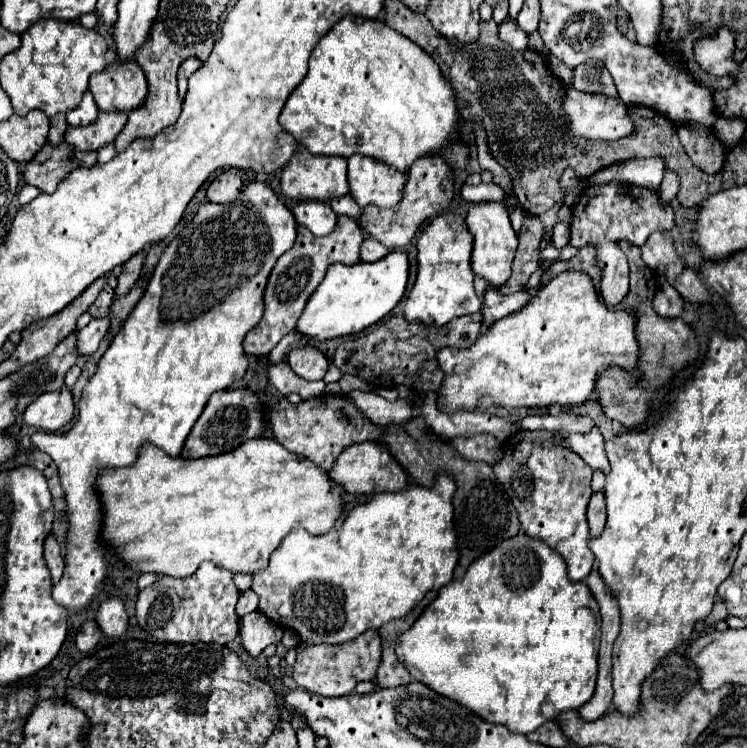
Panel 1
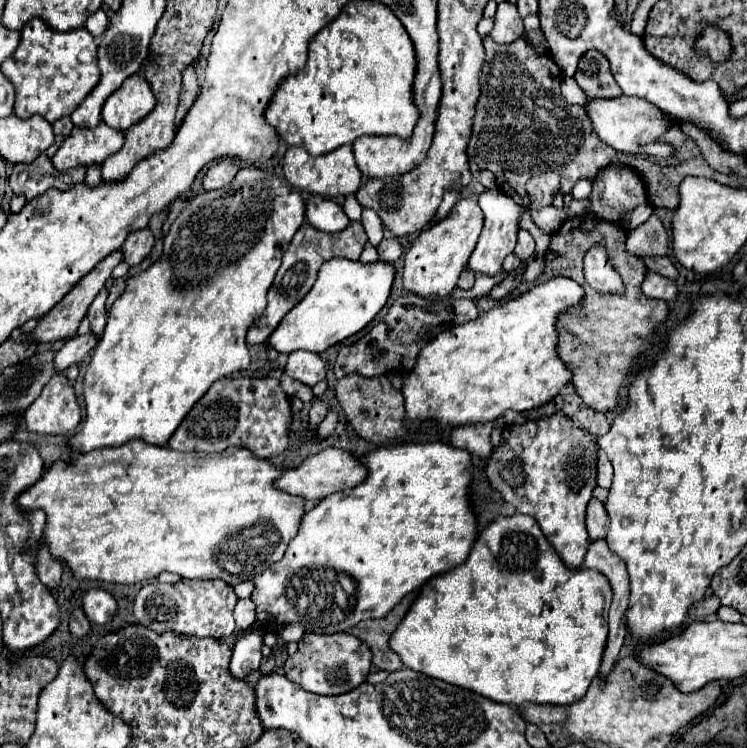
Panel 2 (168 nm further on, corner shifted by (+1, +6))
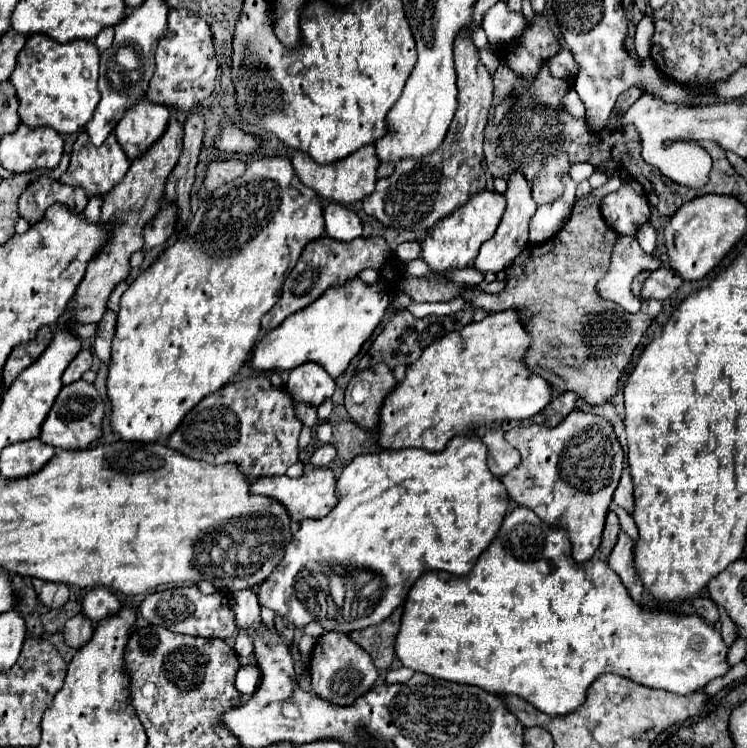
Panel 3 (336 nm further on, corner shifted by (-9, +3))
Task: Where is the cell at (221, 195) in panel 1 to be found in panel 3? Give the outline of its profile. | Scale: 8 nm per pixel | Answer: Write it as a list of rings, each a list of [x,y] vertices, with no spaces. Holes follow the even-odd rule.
[[[214,159],[206,165],[206,177],[204,177],[204,187],[208,191],[218,189],[224,183],[230,183],[234,179],[238,179],[246,169],[246,163],[238,161],[238,159]]]

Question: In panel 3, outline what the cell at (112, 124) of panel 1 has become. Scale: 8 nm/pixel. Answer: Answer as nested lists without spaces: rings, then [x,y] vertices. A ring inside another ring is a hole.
[[[86,131],[78,133],[78,139],[74,143],[74,149],[72,149],[72,157],[70,157],[70,167],[68,171],[60,177],[60,183],[64,185],[72,185],[72,187],[82,187],[86,191],[88,197],[104,197],[114,185],[118,185],[118,181],[122,181],[122,177],[126,175],[128,171],[128,157],[124,155],[122,147],[118,145],[116,137],[110,135],[102,147],[94,147],[90,143],[90,137]]]

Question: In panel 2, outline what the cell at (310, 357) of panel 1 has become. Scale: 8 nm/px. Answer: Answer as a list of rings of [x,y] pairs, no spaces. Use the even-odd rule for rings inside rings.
[[[296,350],[288,356],[284,372],[290,378],[300,380],[306,386],[314,386],[316,382],[320,382],[326,376],[326,366],[324,366],[324,360],[320,358],[320,354]]]

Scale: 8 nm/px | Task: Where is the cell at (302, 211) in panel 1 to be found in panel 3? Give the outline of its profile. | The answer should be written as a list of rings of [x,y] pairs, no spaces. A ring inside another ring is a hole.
[[[330,203],[324,209],[324,219],[326,219],[326,235],[336,239],[336,241],[352,241],[362,235],[362,223],[358,215],[344,205]]]

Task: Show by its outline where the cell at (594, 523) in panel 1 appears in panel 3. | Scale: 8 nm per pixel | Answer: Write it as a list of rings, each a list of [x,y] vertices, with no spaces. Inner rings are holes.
[[[608,513],[606,517],[606,527],[604,527],[604,535],[602,535],[602,545],[600,545],[600,553],[604,555],[604,559],[612,553],[614,549],[614,541],[618,539],[618,531],[620,531],[620,523],[616,513]]]

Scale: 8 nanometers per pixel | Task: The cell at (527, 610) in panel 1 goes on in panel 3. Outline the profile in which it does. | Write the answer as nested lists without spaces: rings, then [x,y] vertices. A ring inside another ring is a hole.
[[[514,507],[504,517],[504,523],[502,523],[496,539],[478,557],[474,569],[468,575],[456,577],[452,573],[446,573],[446,571],[424,573],[414,583],[414,587],[410,589],[410,593],[408,593],[408,597],[404,601],[404,613],[402,613],[402,621],[400,621],[398,631],[400,633],[396,637],[394,649],[396,649],[396,657],[400,659],[400,663],[404,667],[410,667],[410,669],[414,669],[418,673],[426,673],[426,675],[430,675],[434,679],[446,679],[446,681],[454,681],[454,683],[476,685],[476,687],[482,687],[482,689],[486,689],[490,693],[496,693],[496,695],[504,695],[504,693],[520,695],[522,699],[530,701],[530,705],[538,707],[538,711],[550,713],[552,717],[572,713],[576,707],[580,707],[584,703],[584,695],[586,695],[590,683],[598,675],[608,673],[608,671],[612,671],[616,675],[622,675],[622,677],[628,677],[628,679],[632,679],[632,681],[636,681],[640,685],[646,685],[646,687],[652,687],[652,689],[666,689],[666,691],[672,691],[676,695],[688,695],[688,693],[694,693],[698,689],[701,690],[705,684],[714,678],[725,675],[726,671],[730,669],[728,663],[726,663],[728,649],[726,649],[720,633],[714,627],[704,623],[698,615],[680,615],[680,613],[672,613],[672,611],[664,611],[664,609],[640,607],[638,603],[632,601],[632,597],[626,593],[626,587],[622,585],[620,577],[606,565],[604,559],[594,555],[586,563],[576,563],[572,559],[572,555],[570,555],[568,533],[562,531],[562,529],[554,529],[554,527],[546,525],[532,509],[526,509],[526,507]]]

